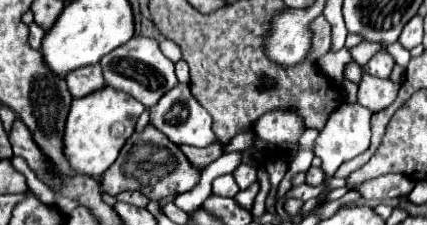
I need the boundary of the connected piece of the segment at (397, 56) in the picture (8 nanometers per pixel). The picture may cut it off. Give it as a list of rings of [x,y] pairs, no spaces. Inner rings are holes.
[[[398,41],[389,45],[387,51],[393,56],[396,64],[400,65],[404,69],[407,67],[411,59],[410,52],[405,50]]]

